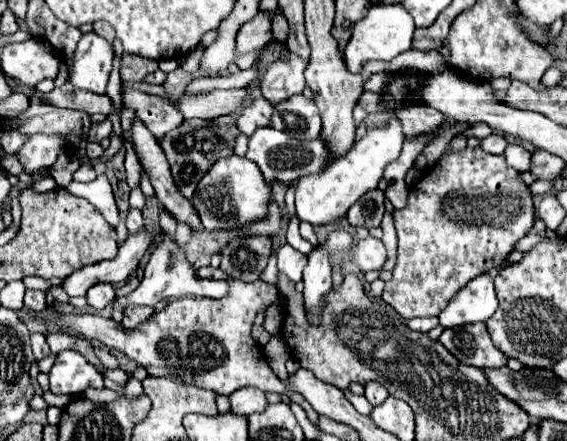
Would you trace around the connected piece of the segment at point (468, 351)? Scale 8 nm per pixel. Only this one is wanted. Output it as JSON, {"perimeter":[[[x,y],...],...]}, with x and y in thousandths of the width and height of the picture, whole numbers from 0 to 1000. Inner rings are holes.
{"perimeter":[[[832,732],[815,741],[783,746],[776,760],[776,778],[804,805],[815,823],[825,823],[832,832],[889,832],[892,805],[868,782],[868,769],[857,751],[854,732]]]}

